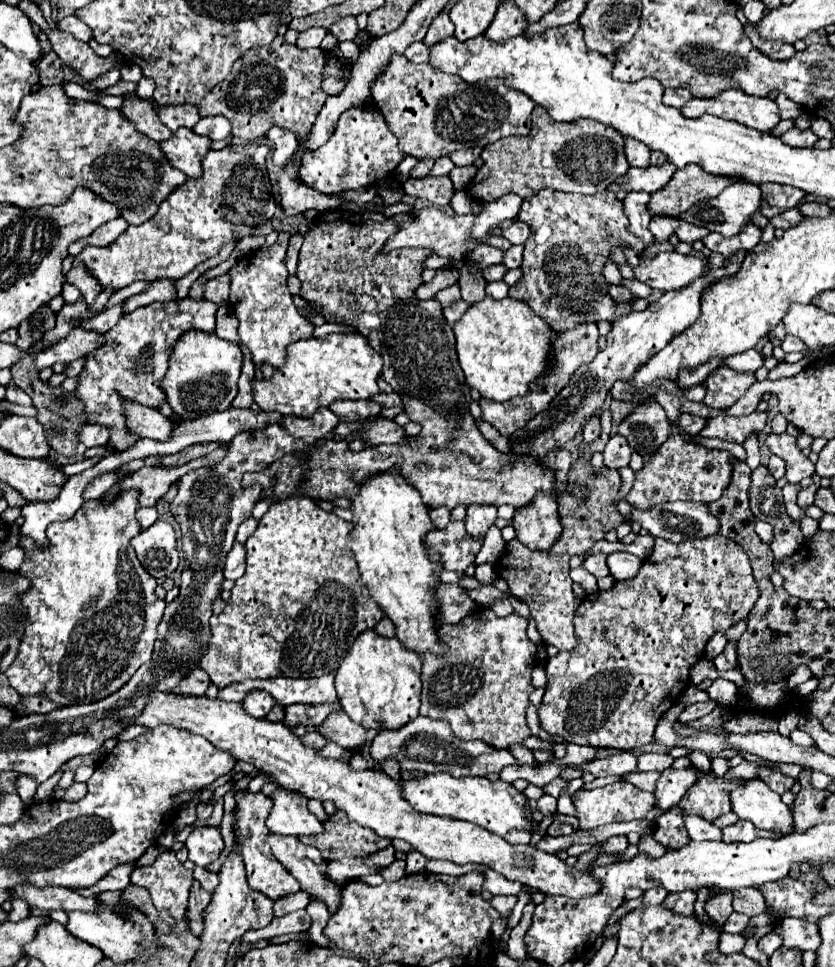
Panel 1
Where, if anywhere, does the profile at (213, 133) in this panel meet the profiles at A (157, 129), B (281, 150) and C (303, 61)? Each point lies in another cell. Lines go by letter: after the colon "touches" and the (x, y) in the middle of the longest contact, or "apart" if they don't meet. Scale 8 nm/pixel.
A: apart
B: apart
C: touches (221, 115)

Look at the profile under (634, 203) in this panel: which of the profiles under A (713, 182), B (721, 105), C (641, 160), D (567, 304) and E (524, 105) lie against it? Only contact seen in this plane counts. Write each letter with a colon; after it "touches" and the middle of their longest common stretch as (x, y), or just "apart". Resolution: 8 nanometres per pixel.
A: touches (648, 207)
B: apart
C: apart
D: touches (628, 227)
E: apart

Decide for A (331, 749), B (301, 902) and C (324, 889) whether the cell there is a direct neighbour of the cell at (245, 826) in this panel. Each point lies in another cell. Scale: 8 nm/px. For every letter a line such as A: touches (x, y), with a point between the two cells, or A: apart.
A: apart
B: touches (288, 895)
C: touches (281, 863)

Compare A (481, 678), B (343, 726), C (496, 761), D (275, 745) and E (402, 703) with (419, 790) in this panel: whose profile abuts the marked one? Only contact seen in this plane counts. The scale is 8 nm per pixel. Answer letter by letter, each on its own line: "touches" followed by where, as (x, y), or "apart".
A: apart
B: apart
C: touches (453, 775)
D: touches (445, 816)
E: apart

